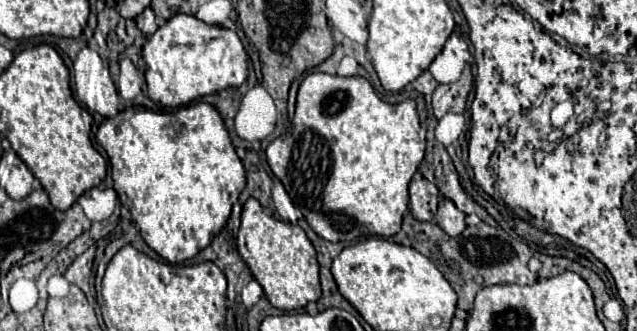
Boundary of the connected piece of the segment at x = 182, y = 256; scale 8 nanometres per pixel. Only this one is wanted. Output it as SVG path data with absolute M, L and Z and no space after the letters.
M193 103L171 113L129 107L105 119L95 139L108 155L115 189L123 189L131 201L129 211L143 241L169 263L183 263L195 257L221 233L231 215L231 193L241 193L247 183L243 163L233 149L225 123L209 103Z

